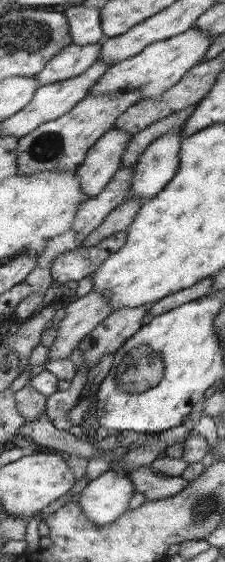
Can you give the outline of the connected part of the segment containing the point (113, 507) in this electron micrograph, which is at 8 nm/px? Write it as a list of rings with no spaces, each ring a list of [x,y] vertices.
[[[113,469],[90,481],[77,501],[90,522],[112,524],[128,510],[135,486],[126,477],[120,477]]]

